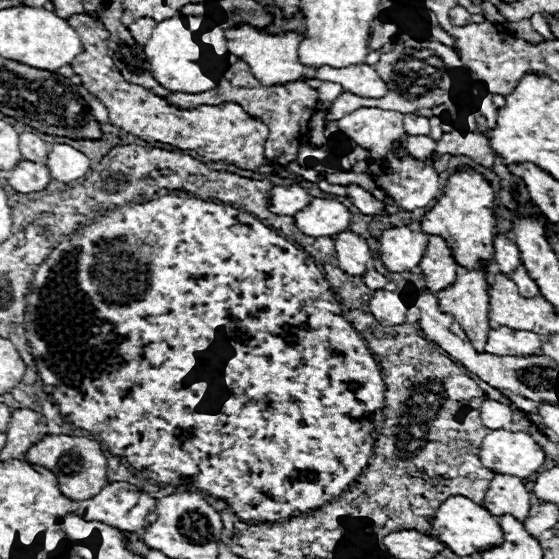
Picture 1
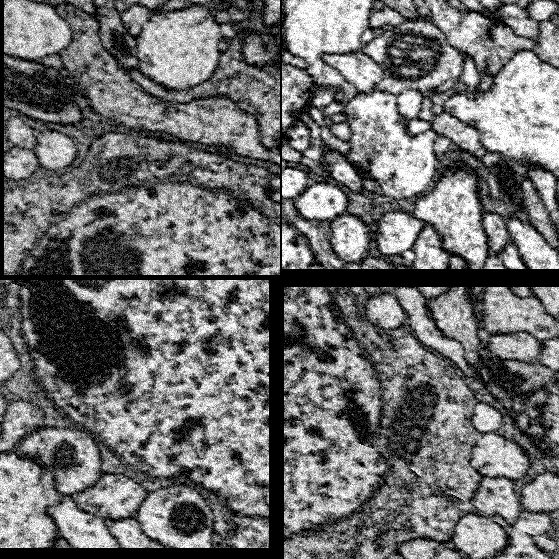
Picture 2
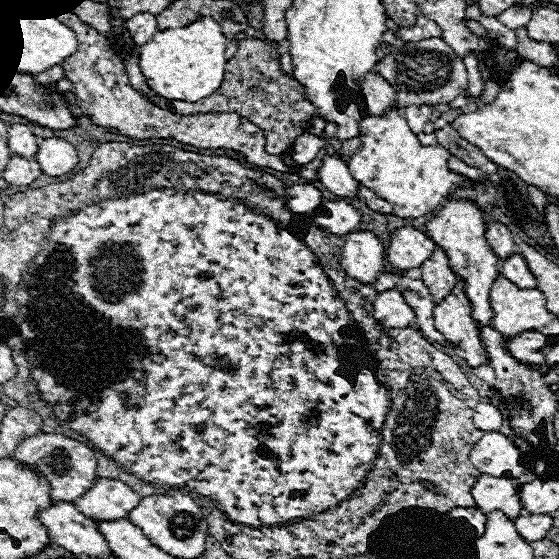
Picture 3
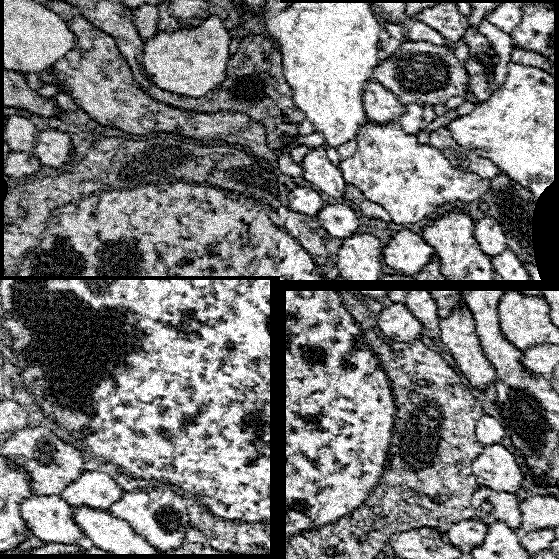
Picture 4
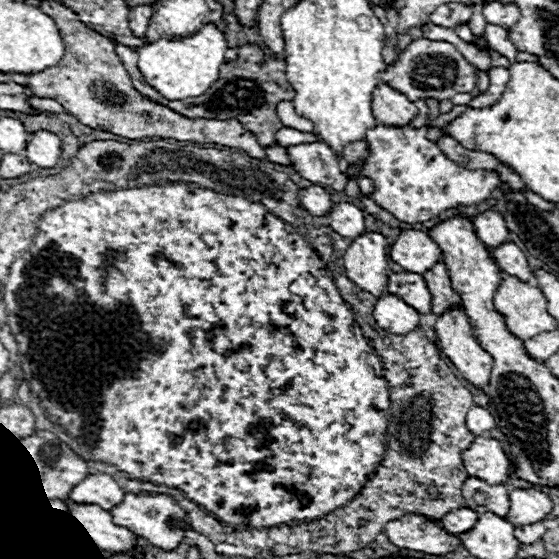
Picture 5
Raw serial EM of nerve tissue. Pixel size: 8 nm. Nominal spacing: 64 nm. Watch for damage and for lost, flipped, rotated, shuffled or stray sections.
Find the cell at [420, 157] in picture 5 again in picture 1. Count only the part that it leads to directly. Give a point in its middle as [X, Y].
[411, 183]

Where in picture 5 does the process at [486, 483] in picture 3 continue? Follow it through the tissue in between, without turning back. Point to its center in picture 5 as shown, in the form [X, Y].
[479, 497]

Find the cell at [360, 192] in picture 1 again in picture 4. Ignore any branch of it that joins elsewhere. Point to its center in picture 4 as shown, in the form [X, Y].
[319, 170]

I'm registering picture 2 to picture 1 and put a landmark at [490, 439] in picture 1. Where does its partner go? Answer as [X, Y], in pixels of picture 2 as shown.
[484, 442]

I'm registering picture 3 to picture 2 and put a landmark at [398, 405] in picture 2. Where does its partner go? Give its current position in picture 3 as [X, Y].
[404, 402]

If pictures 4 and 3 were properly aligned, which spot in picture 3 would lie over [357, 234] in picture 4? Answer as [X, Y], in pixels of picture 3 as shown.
[362, 232]

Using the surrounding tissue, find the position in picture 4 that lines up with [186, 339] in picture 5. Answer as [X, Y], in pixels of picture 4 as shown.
[176, 334]

